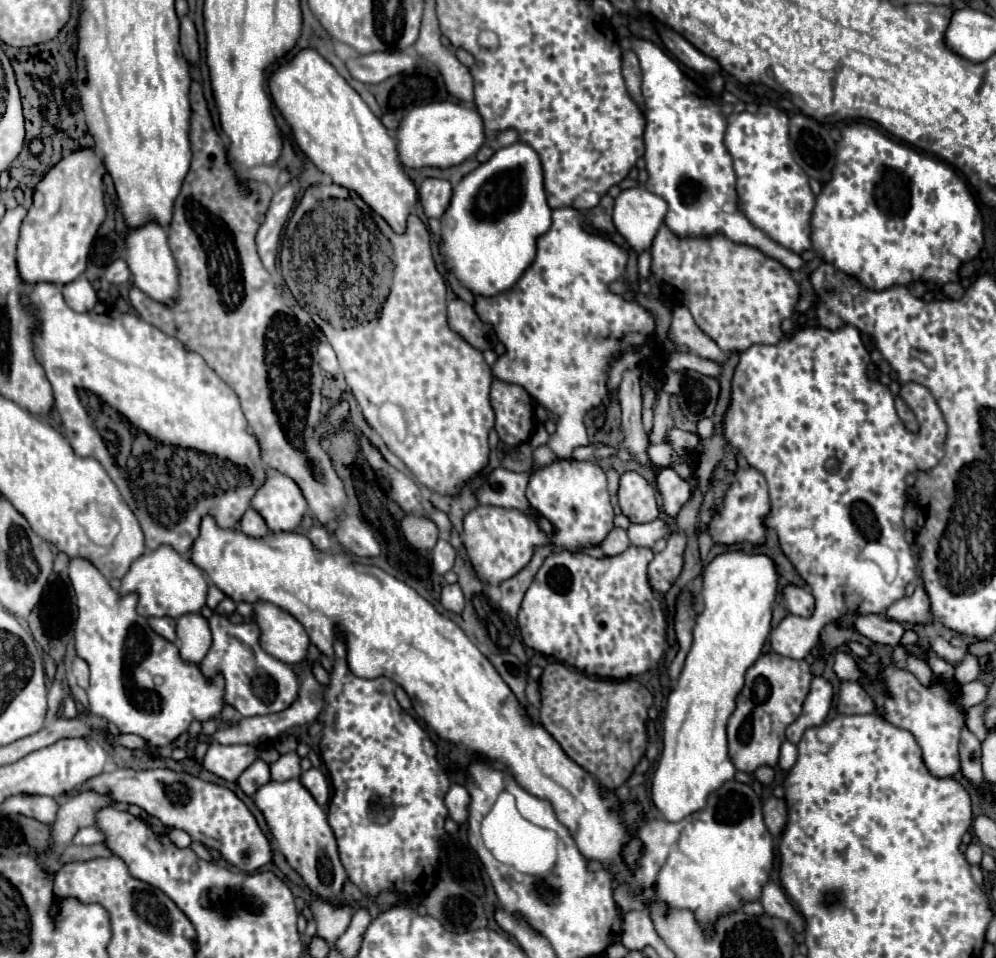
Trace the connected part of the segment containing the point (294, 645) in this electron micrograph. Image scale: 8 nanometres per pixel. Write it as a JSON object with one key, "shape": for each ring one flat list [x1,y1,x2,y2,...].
{"shape":[[268,602,254,604,254,614,262,632,260,644,268,654,292,666,306,660,310,638,294,616]]}

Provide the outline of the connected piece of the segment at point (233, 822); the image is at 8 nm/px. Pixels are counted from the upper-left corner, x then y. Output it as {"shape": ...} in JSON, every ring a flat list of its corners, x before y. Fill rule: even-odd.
{"shape":[[118,768,102,772,90,778,82,788,94,788,96,792,110,792,114,802,136,804,150,816,158,818,164,826,178,828,190,834,192,840,202,842,206,848,222,852,222,856,244,872,254,872,272,860,270,844,258,828,254,816,246,804,228,788,206,782,188,772,174,772,170,768,132,770]]}

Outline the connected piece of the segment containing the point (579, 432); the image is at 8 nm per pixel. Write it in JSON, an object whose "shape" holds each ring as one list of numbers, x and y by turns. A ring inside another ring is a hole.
{"shape":[[576,208,552,210,552,226,536,242,538,258,534,258,522,278,510,290,496,296,474,296,476,314,480,314,482,322,494,326,498,340,506,346,506,352,492,366,494,376,498,380,522,386,532,398,536,398,538,404,558,414,556,434,550,436,548,442,558,458,570,458,576,446,586,444,586,426,582,420,588,410,602,406,608,372,616,358,624,356,626,352,638,352,644,344,648,344,652,348,652,354,640,364,640,386,642,392,646,388,654,390,654,408,660,396,660,384,656,382,656,376,662,368,662,348,650,340,652,332,656,330,656,320,652,312,640,306,636,300,628,302,620,294,614,294,610,290,610,284,624,274,628,256,608,236,586,232,582,228,582,222,584,214,580,214]]}

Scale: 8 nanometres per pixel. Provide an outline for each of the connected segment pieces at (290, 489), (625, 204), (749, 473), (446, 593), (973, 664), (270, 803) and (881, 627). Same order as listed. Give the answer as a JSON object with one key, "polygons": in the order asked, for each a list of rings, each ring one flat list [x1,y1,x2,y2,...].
{"polygons":[[[270,470,264,486,252,498,252,508,262,514,272,532,296,530,308,510,302,490,288,476]],[[628,188,614,202,614,226,636,252,642,252,650,248,666,210,668,204,660,196,646,188]],[[754,468,748,470,736,470,734,480,726,492,724,506,722,510,714,516,714,520,706,526,710,532,712,540,716,544,734,544,734,542,752,542,752,544,762,544,766,538,766,526,764,518,770,510,770,500,768,500,768,490,766,490,766,480,762,474]],[[446,584,442,588,442,594,440,594,440,602,446,610,452,610,452,612,462,612,464,608,464,594,462,594,462,588,458,584]],[[966,654,964,660,956,666,956,672,954,672,954,678,960,682,960,684,968,684,972,680,976,680,980,674,980,664,978,664,978,658,972,656,972,654]],[[298,778,286,782,270,780,268,784,260,786,260,790,256,790,254,804,264,814,278,850,286,856,288,864,302,876,308,888,326,900,334,900,336,896,340,896,342,884,348,876,340,864,336,840,326,820,326,812,316,804,312,794,304,790,304,784]],[[876,614,856,616,854,628,862,636,870,638,872,642,888,644,888,646,898,646,900,638,904,634,904,626,900,622,890,620,890,618,882,618,882,616,876,616]]]}

